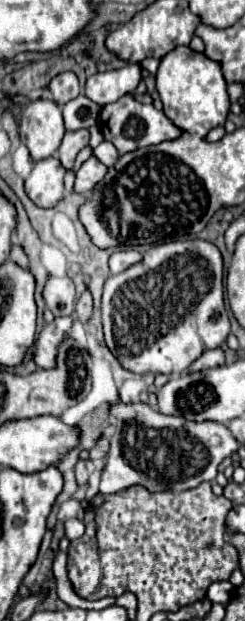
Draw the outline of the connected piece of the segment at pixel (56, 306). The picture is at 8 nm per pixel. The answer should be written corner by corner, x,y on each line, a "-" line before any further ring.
48,276
42,290
42,298
46,302
46,308
52,310
54,316
72,316
76,304
74,282
68,276
64,278

